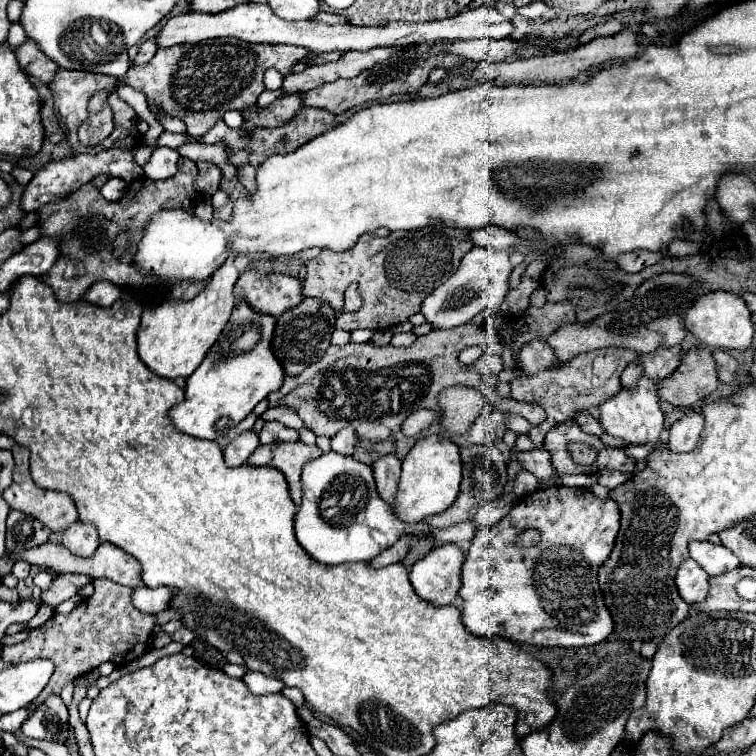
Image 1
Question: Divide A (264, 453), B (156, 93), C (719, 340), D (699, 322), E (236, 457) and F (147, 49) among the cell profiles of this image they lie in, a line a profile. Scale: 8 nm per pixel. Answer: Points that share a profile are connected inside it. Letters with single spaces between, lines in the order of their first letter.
A
B
C D
E
F

